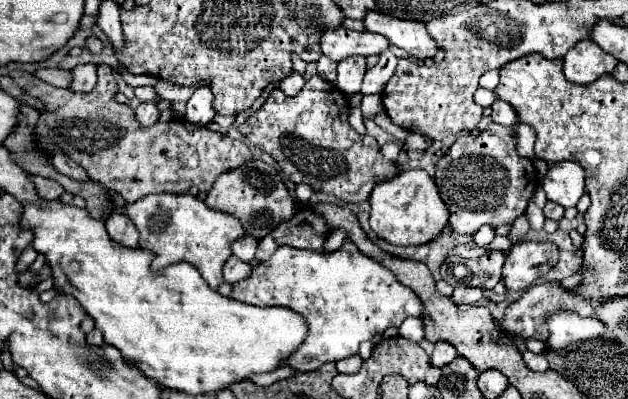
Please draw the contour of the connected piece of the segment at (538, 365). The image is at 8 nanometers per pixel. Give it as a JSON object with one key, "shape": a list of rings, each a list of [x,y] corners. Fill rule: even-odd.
{"shape":[[[524,350],[524,352],[522,352],[522,358],[524,358],[526,366],[532,368],[534,372],[544,372],[544,370],[548,370],[548,360],[546,360],[546,354],[544,354],[544,352],[534,354],[534,352],[530,352],[530,350]]]}

